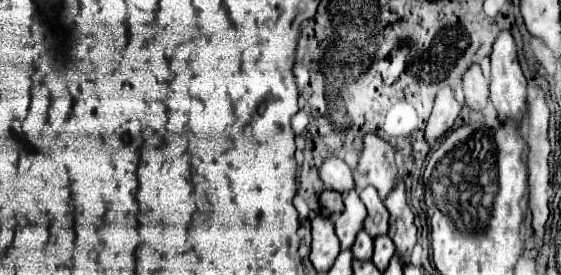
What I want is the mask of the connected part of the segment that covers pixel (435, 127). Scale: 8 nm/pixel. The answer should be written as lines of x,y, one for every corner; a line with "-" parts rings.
440,90
436,94
432,116
428,118
428,124
426,124
426,140
432,142
432,140
438,140
442,134
446,134
452,128
452,124
456,122
460,110
462,110
462,106
456,100
454,92

